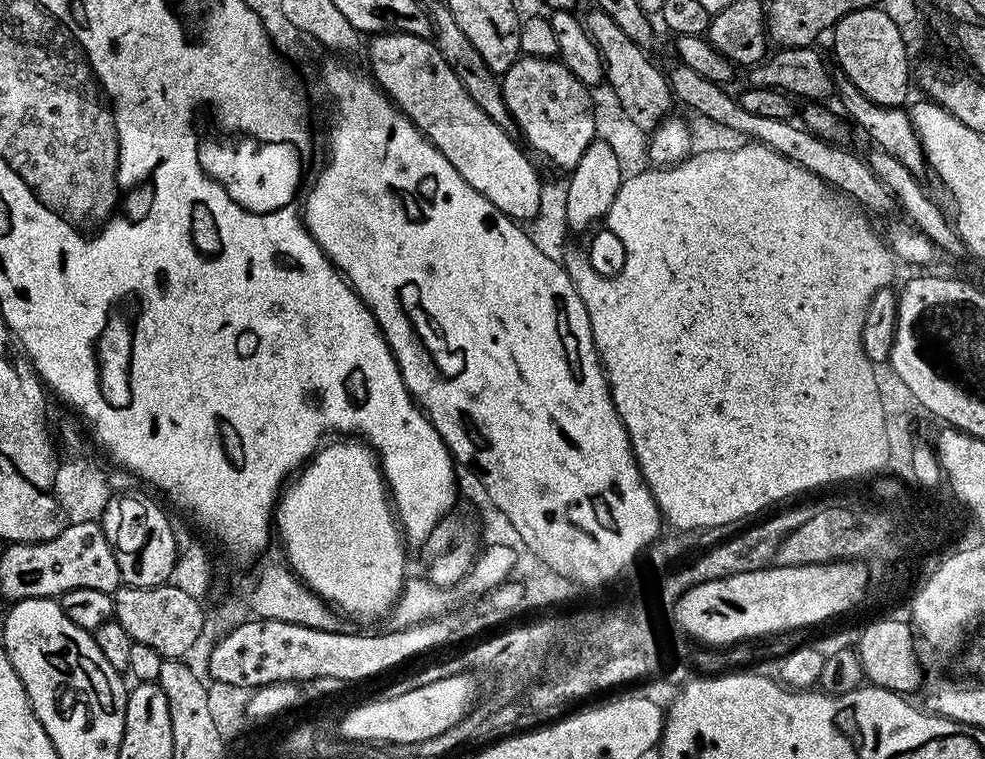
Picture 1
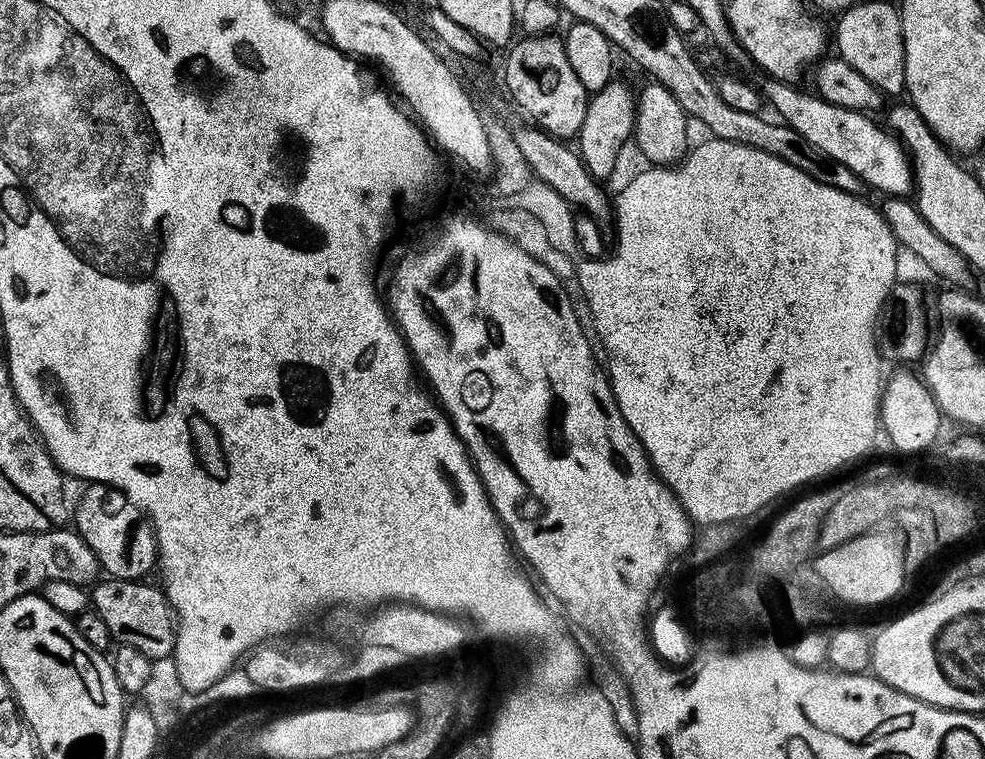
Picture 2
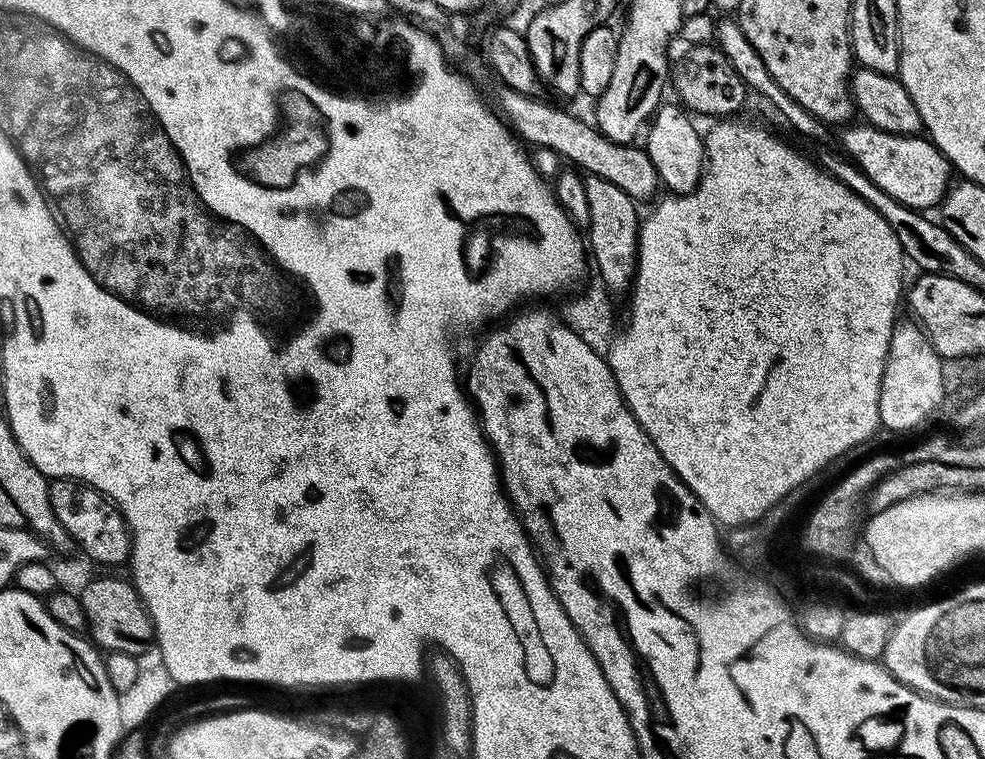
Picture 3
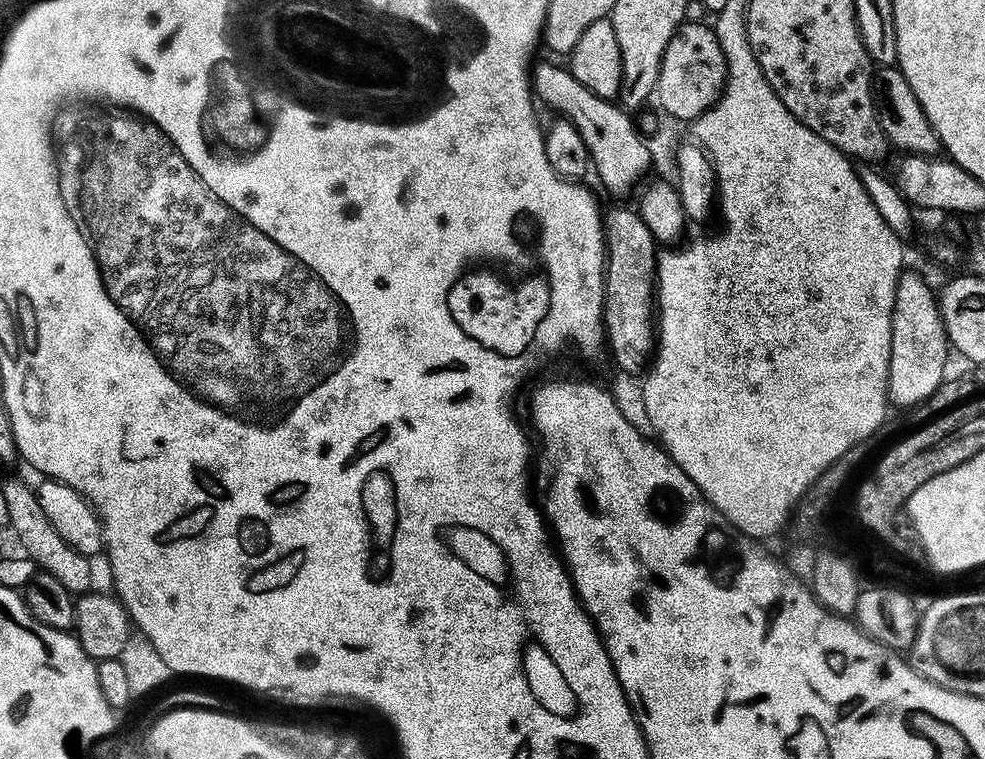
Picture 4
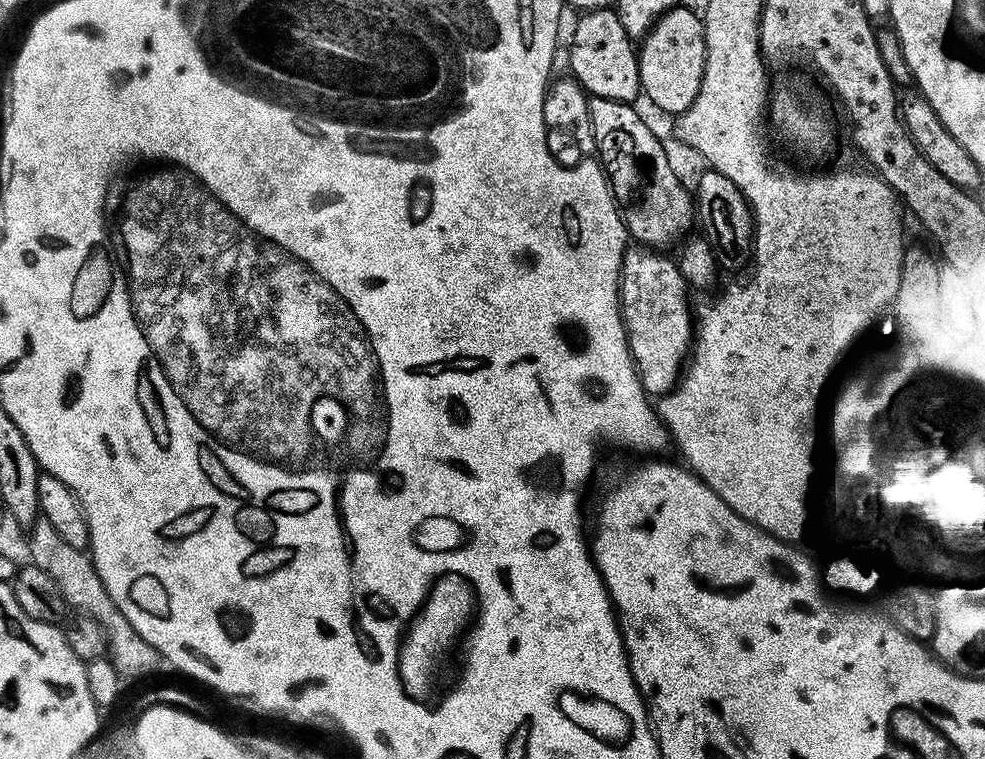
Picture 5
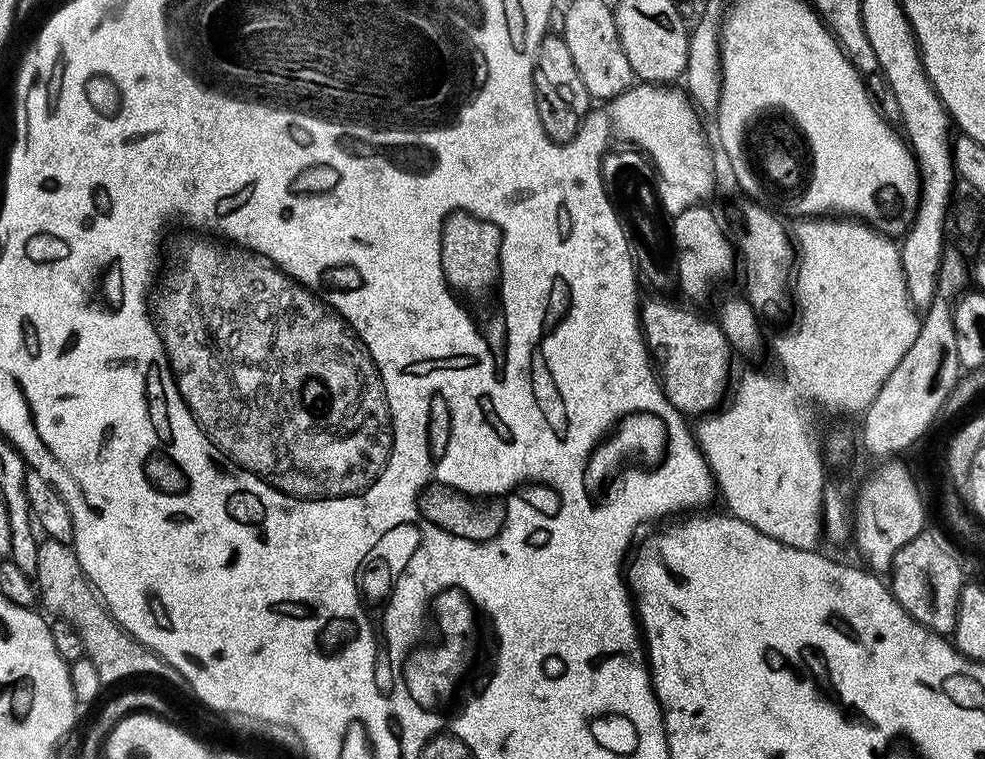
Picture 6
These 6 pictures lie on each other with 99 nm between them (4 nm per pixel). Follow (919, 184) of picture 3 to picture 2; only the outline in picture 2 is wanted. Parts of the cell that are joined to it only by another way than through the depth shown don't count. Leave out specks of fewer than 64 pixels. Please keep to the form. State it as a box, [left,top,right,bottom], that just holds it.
[760,77,914,197]

